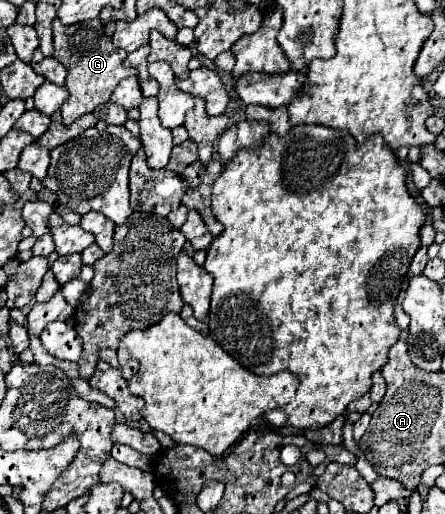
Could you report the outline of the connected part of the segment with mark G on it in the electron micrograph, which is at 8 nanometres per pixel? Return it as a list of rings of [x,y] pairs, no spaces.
[[[58,19],[52,21],[54,31],[54,57],[68,69],[66,77],[66,89],[70,91],[68,101],[62,105],[62,123],[70,125],[80,115],[92,113],[100,103],[108,103],[112,91],[116,85],[128,77],[135,75],[135,69],[127,69],[123,66],[128,53],[123,49],[116,49],[110,41],[110,37],[104,33],[102,21],[90,19],[76,25],[62,25]]]

